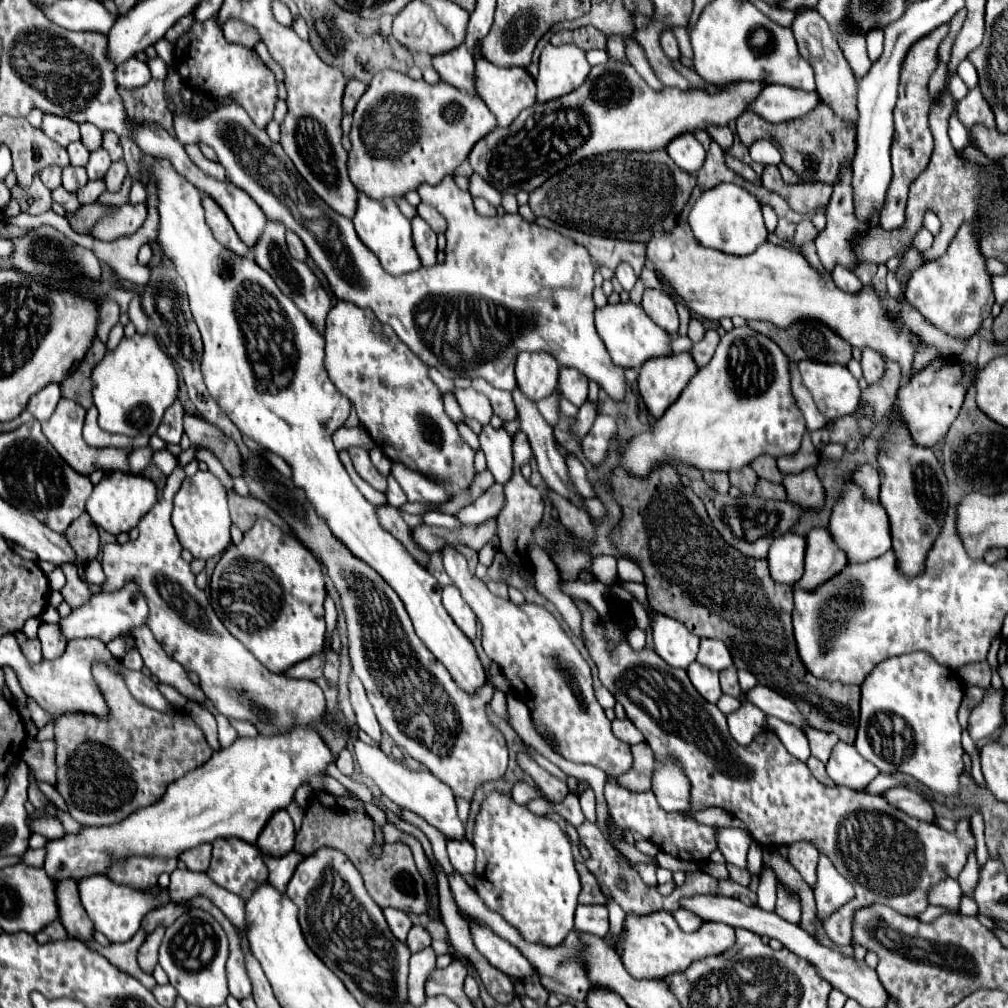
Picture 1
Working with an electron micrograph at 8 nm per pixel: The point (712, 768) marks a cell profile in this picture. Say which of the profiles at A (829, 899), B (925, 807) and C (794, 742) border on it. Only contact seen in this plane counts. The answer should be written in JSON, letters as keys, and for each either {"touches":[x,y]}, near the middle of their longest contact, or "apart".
{"A":{"touches":[845,879]},"B":{"touches":[904,811]},"C":{"touches":[785,746]}}

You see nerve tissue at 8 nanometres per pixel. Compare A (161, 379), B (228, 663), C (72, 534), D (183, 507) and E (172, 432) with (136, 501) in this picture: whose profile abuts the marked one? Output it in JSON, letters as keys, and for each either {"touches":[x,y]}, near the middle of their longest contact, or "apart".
{"A":"apart","B":{"touches":[149,510]},"C":{"touches":[91,520]},"D":"apart","E":"apart"}

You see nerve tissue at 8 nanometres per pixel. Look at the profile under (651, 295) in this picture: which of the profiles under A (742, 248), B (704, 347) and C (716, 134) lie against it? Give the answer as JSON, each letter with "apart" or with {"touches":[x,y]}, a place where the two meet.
{"A":"apart","B":"apart","C":"apart"}

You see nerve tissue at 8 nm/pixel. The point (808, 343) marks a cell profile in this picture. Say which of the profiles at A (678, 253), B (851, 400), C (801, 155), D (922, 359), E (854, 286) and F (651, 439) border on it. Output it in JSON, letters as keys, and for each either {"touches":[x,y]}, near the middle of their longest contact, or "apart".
{"A":{"touches":[800,320]},"B":{"touches":[822,362]},"C":"apart","D":"apart","E":"apart","F":{"touches":[771,339]}}

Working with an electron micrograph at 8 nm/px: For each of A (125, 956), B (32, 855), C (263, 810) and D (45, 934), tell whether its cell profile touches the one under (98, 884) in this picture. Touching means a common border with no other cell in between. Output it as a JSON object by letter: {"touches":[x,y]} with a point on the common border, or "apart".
{"A":{"touches":[127,940]},"B":"apart","C":{"touches":[90,875]},"D":"apart"}

